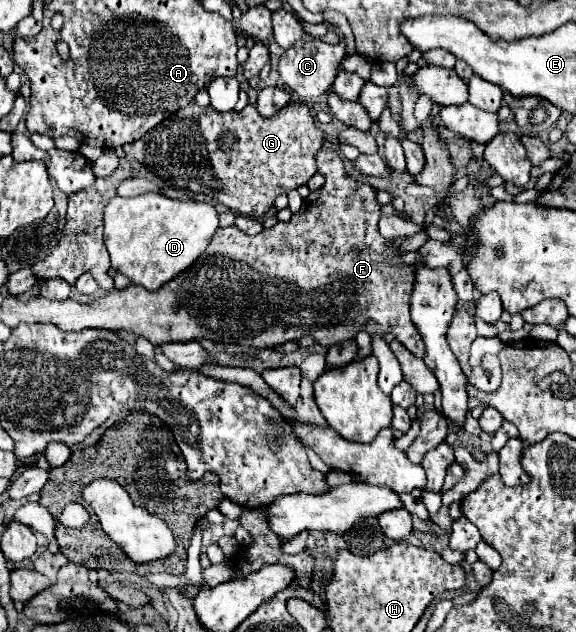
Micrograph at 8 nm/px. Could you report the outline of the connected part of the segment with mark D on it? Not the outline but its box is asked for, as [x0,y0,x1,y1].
[104,192,218,290]

